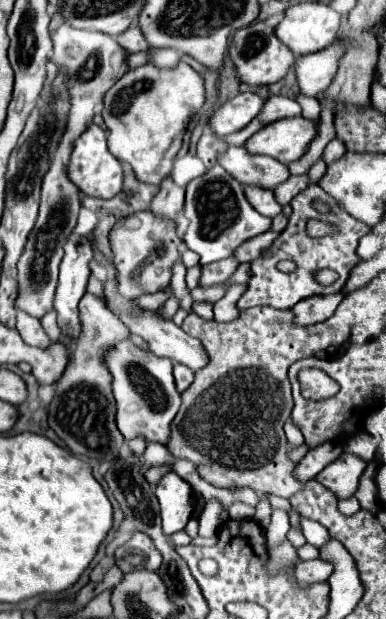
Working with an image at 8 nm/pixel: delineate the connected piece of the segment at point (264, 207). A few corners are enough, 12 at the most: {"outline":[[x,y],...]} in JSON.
{"outline":[[244,186],[248,202],[264,216],[276,216],[282,206],[270,190]]}

